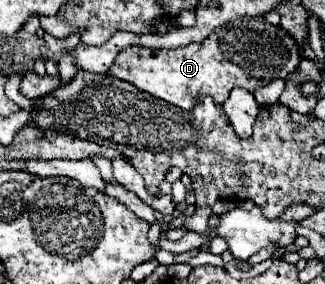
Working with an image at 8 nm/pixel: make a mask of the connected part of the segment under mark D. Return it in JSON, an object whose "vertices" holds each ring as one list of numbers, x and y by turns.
{"vertices":[[241,17,215,29,203,43,175,49,127,47,119,51,107,75,189,111,195,101,207,95,213,97,215,103,223,103,235,87,255,91,273,79,285,79,289,75,289,59,293,73,301,55,295,39,281,25,271,25,265,19]]}

